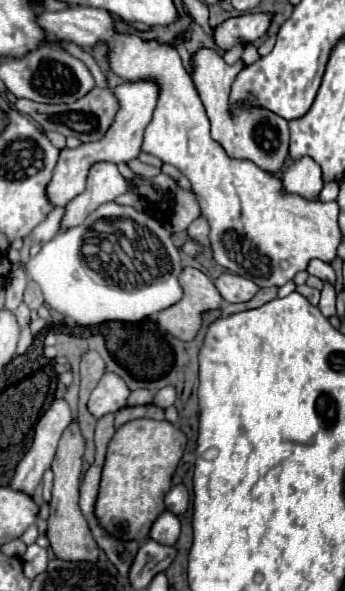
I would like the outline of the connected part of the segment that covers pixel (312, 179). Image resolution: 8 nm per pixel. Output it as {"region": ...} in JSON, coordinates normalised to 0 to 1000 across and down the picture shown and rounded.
{"region":[[[875,266],[870,272],[841,276],[835,286],[817,289],[817,313],[835,327],[916,337],[922,323],[939,313],[933,289],[899,266]]]}

